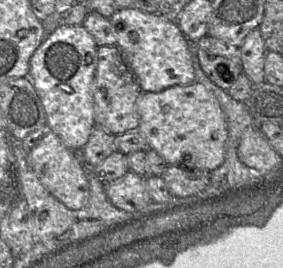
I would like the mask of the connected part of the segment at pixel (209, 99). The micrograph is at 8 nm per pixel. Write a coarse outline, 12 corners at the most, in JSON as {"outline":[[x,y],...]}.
{"outline":[[200,82],[142,92],[138,131],[168,166],[214,170],[227,124]]}

